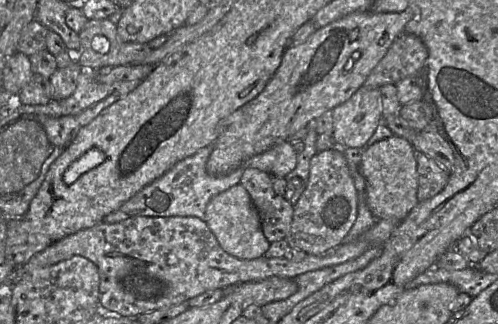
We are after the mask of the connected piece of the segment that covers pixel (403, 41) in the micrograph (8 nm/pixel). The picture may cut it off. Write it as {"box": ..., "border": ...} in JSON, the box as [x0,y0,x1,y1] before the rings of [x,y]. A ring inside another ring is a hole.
{"box":[362,33,427,89],"border":[[[410,33],[400,34],[362,87],[378,89],[386,84],[395,85],[405,78],[418,78],[422,83],[422,69],[427,58],[427,47],[419,37]]]}

